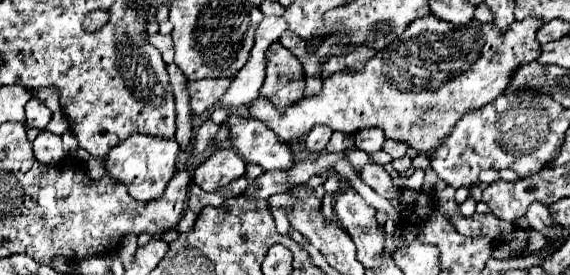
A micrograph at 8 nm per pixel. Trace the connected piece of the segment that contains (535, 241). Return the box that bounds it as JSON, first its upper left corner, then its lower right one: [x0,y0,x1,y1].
[526,228,548,252]

